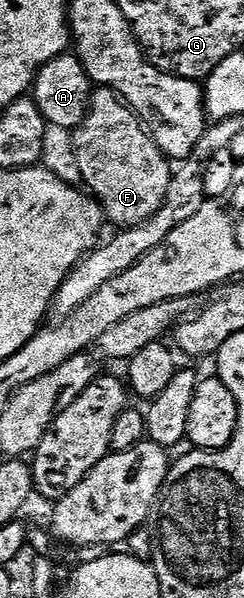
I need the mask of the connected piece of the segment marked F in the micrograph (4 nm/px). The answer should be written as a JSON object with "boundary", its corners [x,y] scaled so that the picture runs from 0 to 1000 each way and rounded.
{"boundary":[[[389,149],[369,159],[369,186],[295,226],[336,304],[418,343],[447,376],[455,371],[467,381],[557,378],[639,360],[689,326],[705,278],[545,181],[475,152]]]}

